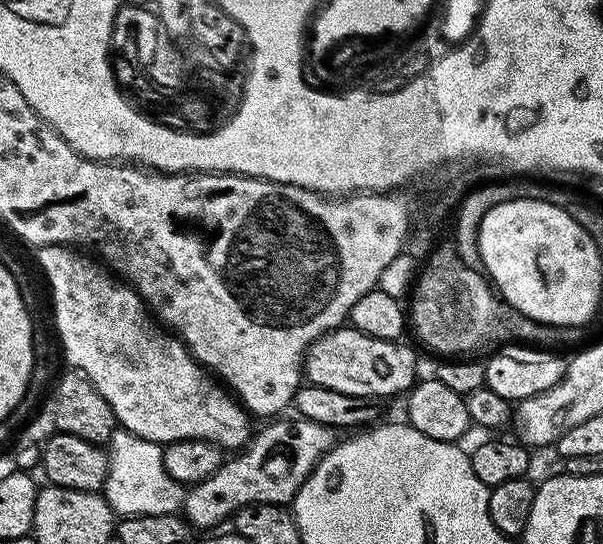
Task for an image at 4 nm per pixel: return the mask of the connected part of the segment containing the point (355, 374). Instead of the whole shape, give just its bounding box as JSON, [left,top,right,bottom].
[303,327,419,399]

